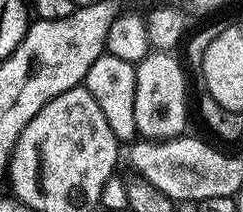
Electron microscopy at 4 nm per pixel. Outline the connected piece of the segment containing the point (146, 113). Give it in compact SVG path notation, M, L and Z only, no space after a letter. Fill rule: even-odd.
M154 50L137 63L136 128L143 139L171 139L187 133L186 74L173 53Z

